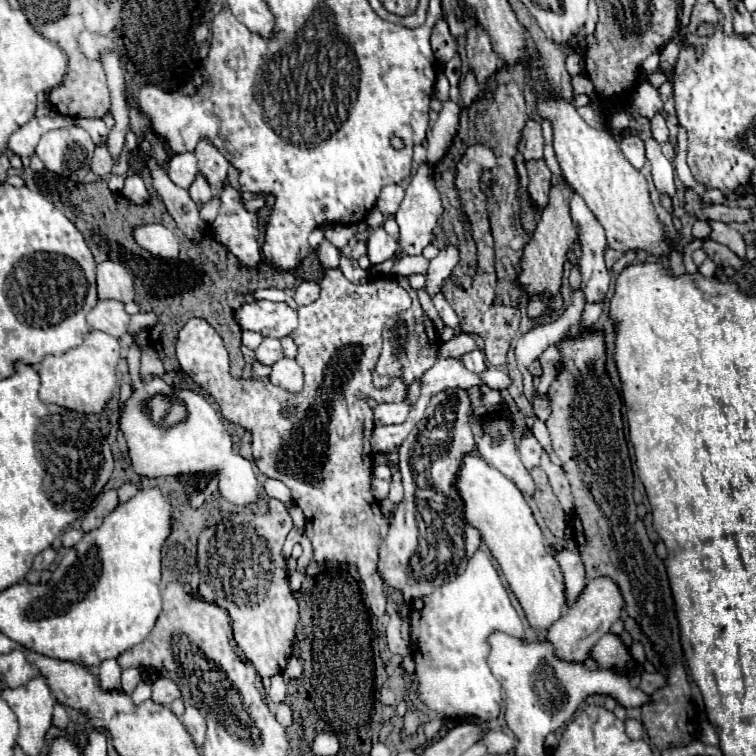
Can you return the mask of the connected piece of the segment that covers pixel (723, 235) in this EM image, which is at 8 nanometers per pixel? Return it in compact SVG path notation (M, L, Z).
M708 222L708 224L712 226L712 234L710 234L712 240L716 240L716 242L728 246L728 248L730 248L736 256L740 256L740 258L746 256L744 240L742 240L742 236L740 236L734 228L730 228L730 226L724 224L724 222Z

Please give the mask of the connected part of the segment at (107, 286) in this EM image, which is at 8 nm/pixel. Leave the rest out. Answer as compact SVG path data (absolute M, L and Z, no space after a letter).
M112 260L97 265L96 283L99 299L120 300L120 302L134 300L132 272L128 272L124 266Z

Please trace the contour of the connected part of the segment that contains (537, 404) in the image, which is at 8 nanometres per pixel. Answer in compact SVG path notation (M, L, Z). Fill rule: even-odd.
M534 396L534 414L540 418L540 420L546 420L550 416L550 408L548 408L548 400L540 398L540 396Z

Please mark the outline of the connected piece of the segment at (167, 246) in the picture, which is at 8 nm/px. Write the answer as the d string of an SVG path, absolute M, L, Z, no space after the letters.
M144 224L134 228L134 240L140 248L148 250L160 258L176 258L178 256L178 242L174 234L162 224Z

